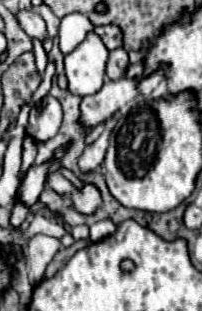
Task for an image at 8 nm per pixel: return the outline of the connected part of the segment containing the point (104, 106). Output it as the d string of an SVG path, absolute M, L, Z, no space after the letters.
M163 70L147 78L133 78L133 80L121 78L115 82L105 82L97 94L83 98L81 122L85 126L97 126L99 122L105 122L127 102L141 96L149 96L161 80L163 80Z

